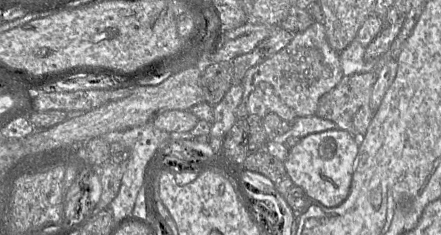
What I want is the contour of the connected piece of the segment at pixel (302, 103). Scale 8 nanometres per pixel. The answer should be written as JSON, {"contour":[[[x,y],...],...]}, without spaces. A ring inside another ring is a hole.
{"contour":[[[314,23],[305,31],[296,33],[290,43],[279,52],[247,71],[242,80],[243,96],[236,110],[236,120],[248,116],[247,99],[261,82],[269,83],[298,117],[304,117],[315,114],[319,99],[332,90],[343,76],[340,54],[330,46],[324,24]]]}

